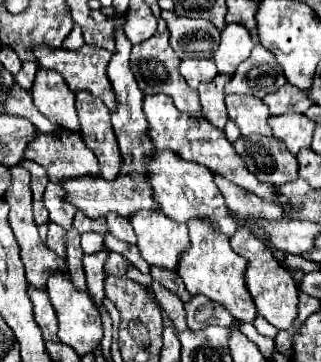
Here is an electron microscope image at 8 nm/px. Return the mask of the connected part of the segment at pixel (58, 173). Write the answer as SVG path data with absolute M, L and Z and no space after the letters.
M64 130L64 136L44 136L38 132L24 152L24 158L46 168L50 182L62 184L70 178L100 176L100 166L94 152L84 144L80 132Z

